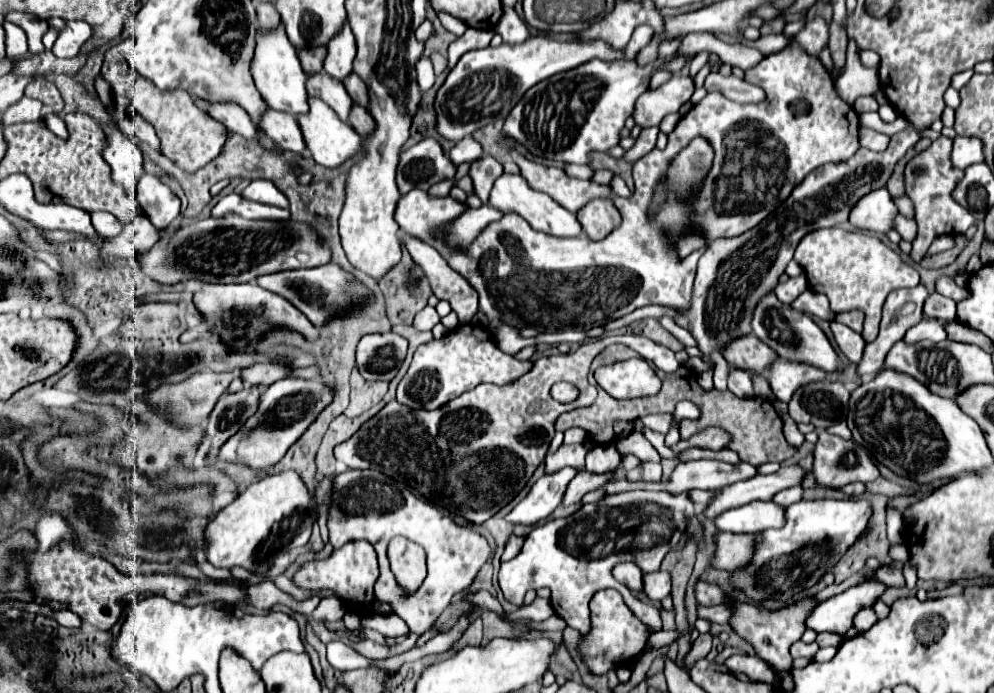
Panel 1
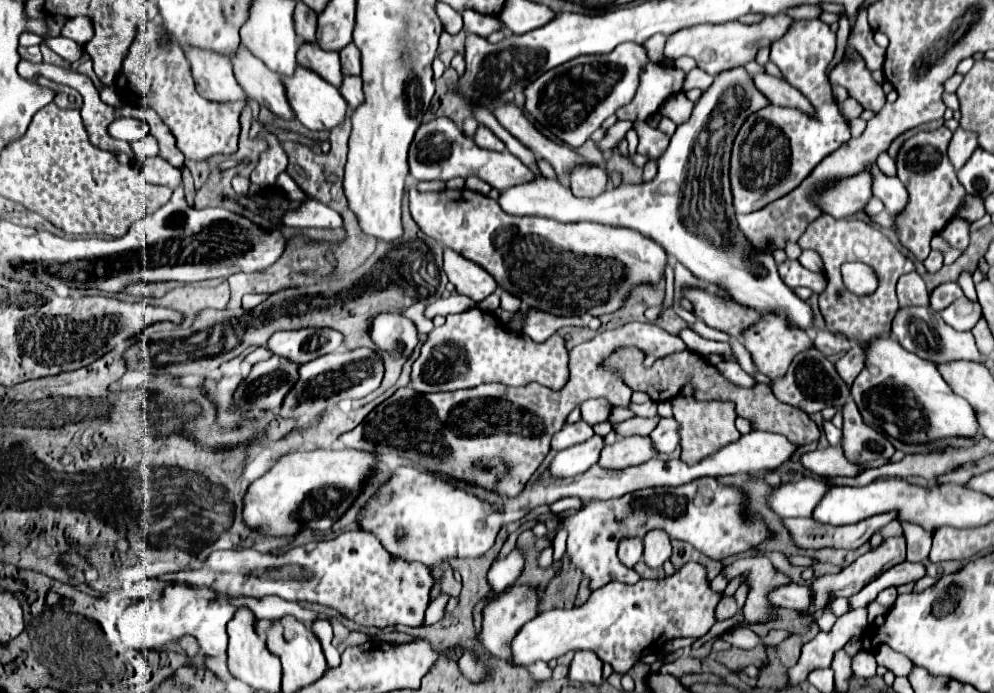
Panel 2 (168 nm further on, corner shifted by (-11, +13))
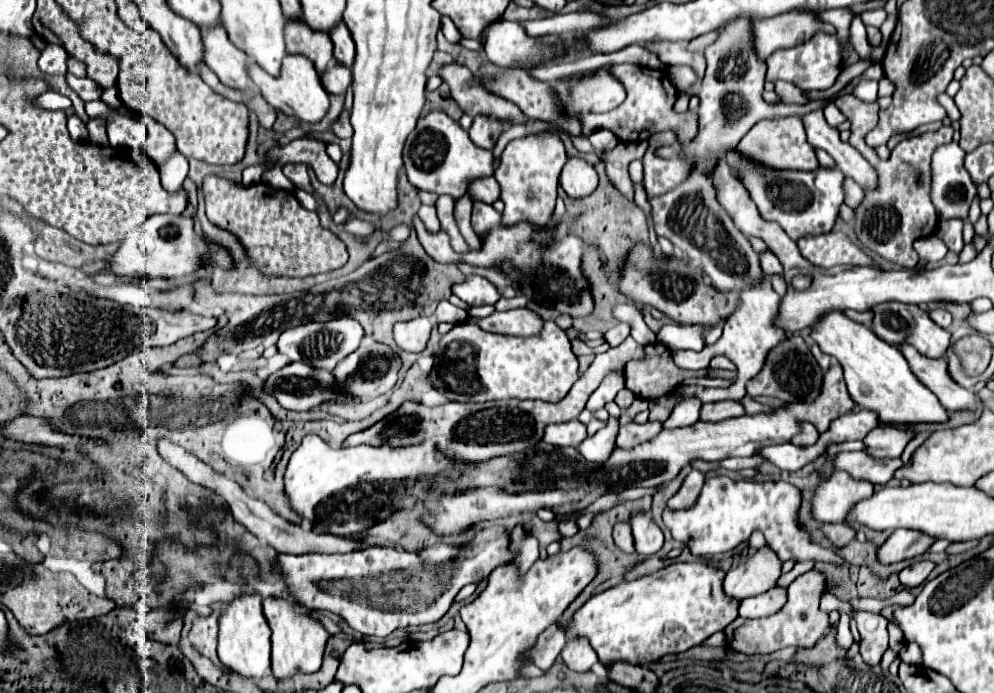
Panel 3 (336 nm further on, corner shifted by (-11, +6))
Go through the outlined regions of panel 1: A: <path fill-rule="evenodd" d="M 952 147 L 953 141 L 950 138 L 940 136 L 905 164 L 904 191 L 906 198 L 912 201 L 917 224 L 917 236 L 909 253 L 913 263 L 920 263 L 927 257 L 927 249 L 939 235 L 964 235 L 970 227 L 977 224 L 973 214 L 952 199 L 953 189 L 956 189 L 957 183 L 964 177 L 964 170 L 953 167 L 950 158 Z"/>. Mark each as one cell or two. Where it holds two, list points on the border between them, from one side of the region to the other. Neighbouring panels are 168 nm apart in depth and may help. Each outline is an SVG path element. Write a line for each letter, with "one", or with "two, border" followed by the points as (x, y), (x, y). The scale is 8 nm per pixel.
A: one

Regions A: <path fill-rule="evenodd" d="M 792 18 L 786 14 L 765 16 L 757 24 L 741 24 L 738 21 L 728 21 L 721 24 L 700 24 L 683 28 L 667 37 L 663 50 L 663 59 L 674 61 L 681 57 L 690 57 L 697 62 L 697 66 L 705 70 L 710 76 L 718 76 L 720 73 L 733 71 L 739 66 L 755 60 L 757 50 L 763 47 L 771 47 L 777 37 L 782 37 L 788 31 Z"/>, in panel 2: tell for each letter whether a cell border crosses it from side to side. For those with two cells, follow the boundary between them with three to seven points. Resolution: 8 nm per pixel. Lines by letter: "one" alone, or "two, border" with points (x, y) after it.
A: one

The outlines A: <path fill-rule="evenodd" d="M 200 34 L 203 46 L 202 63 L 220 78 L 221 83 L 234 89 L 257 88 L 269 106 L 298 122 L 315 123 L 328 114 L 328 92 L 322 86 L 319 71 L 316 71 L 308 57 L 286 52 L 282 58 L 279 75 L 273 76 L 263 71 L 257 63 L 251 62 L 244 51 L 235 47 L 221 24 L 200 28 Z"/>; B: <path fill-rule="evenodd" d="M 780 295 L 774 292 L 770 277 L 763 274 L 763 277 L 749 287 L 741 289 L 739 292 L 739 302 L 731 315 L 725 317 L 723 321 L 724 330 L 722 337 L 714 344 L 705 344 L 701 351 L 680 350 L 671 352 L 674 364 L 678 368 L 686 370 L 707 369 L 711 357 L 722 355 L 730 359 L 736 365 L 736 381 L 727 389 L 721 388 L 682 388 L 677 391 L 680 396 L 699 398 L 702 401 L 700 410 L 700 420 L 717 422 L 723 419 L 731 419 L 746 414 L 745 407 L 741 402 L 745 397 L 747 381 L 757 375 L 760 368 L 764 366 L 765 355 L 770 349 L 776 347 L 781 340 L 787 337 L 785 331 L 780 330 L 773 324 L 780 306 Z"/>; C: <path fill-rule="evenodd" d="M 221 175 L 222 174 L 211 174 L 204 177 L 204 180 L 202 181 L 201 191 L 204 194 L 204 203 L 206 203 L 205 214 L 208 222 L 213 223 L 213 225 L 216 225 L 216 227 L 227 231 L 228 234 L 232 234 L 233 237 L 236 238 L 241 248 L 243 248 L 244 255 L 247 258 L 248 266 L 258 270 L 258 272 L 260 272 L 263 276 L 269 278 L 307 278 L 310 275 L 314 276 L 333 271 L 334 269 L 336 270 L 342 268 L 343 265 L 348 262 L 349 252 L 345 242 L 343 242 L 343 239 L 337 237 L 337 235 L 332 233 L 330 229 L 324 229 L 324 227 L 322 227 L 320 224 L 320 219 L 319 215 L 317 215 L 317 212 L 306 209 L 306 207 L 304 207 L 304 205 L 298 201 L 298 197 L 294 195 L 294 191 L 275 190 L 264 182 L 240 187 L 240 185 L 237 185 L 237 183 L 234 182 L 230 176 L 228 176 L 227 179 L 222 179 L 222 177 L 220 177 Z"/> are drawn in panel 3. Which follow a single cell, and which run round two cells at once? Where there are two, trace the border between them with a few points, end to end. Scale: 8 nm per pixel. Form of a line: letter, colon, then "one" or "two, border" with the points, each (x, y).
A: two, border (250, 61), (246, 65), (246, 74), (254, 86)
B: two, border (740, 401), (724, 399), (703, 404)
C: one

